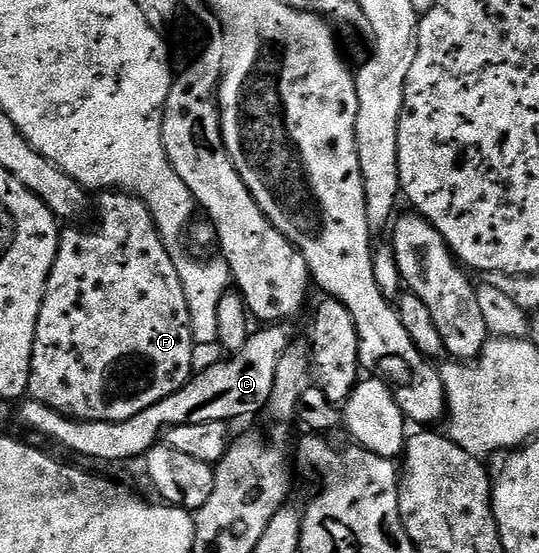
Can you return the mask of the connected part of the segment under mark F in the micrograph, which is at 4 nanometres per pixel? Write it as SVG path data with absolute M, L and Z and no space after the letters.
M104 192L99 195L99 198L100 227L98 227L97 230L76 230L80 228L68 228L68 230L65 229L63 233L61 233L56 259L54 260L52 271L48 277L48 283L46 284L42 308L38 312L38 324L36 325L36 335L34 336L34 352L32 353L32 375L30 376L30 384L28 385L28 394L31 395L35 401L46 404L50 408L57 410L58 413L64 414L67 418L75 418L77 422L121 422L122 420L130 420L130 416L138 416L138 412L150 408L150 404L158 404L158 400L166 400L166 396L178 392L194 373L194 367L192 367L192 350L194 351L194 343L192 341L192 325L190 324L190 308L186 304L186 292L182 292L182 280L178 280L178 268L174 268L174 260L170 256L166 244L161 240L160 233L156 231L156 221L150 212L150 208L144 206L142 199L123 192Z

